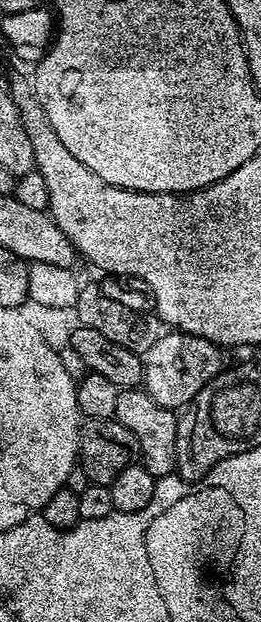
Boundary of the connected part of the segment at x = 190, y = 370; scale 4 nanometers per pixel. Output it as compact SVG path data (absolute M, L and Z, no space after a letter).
M169 330L155 345L150 345L150 349L142 357L144 361L143 390L147 391L150 397L154 397L154 401L158 401L158 405L173 409L181 409L180 407L184 406L187 408L195 400L196 394L215 375L220 374L222 370L220 355L222 355L221 348L217 347L215 343L206 341L197 335L188 335L184 331Z

